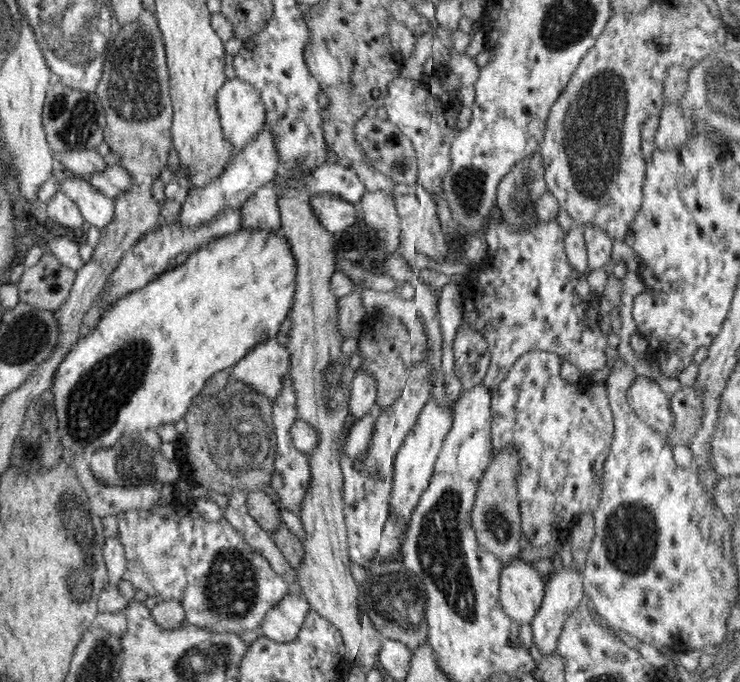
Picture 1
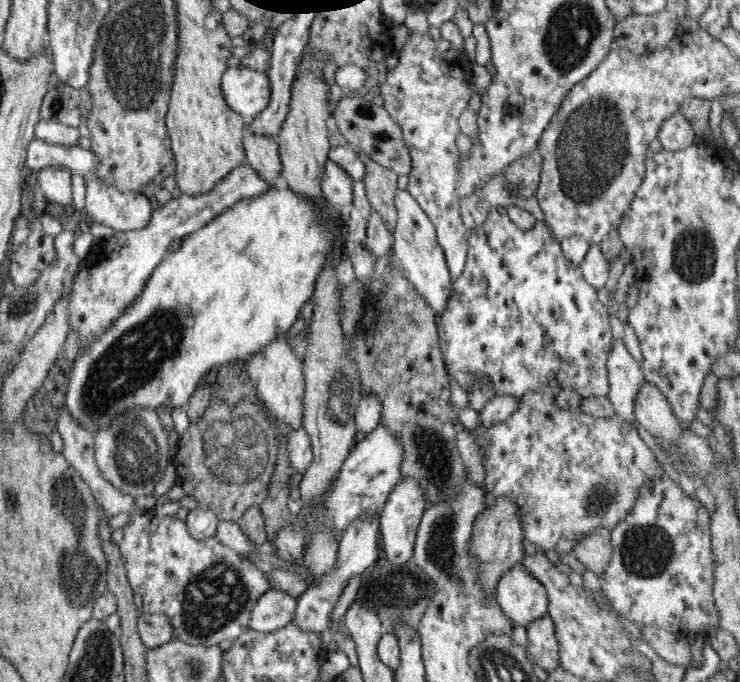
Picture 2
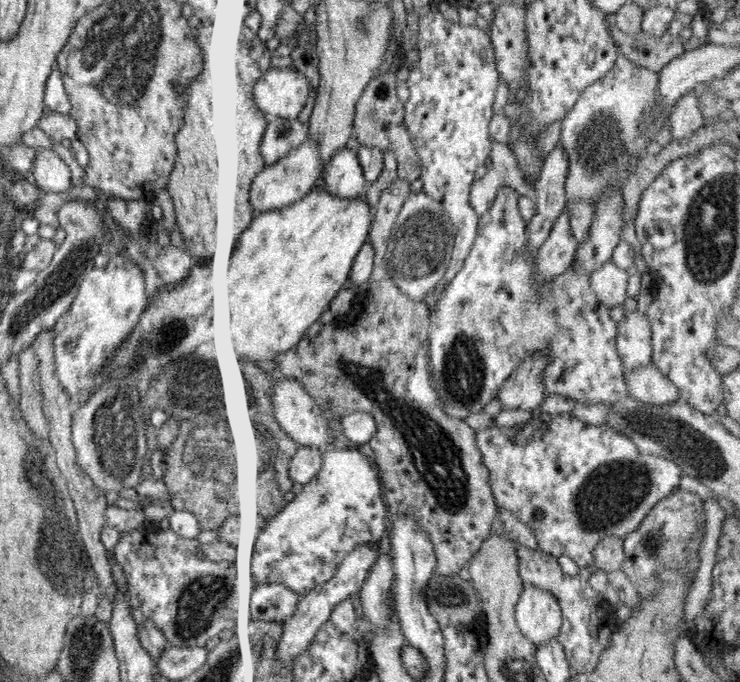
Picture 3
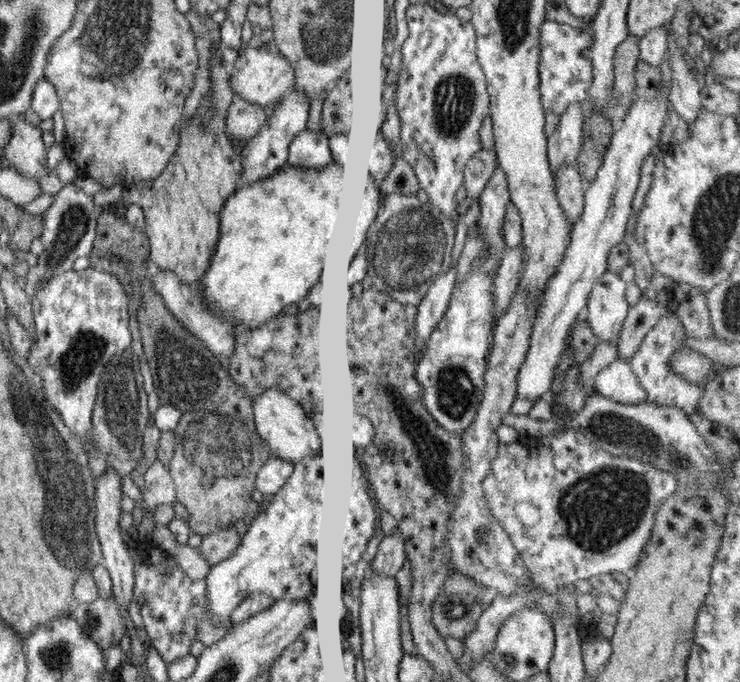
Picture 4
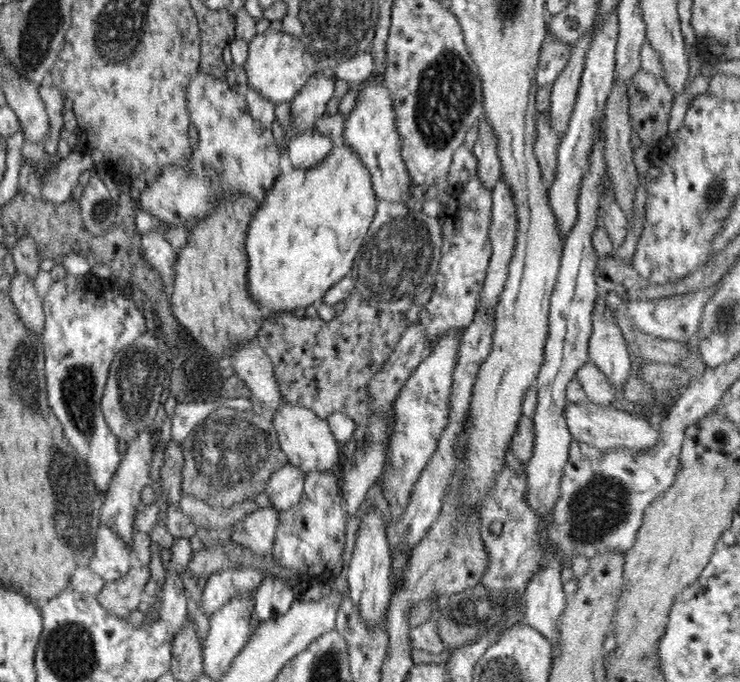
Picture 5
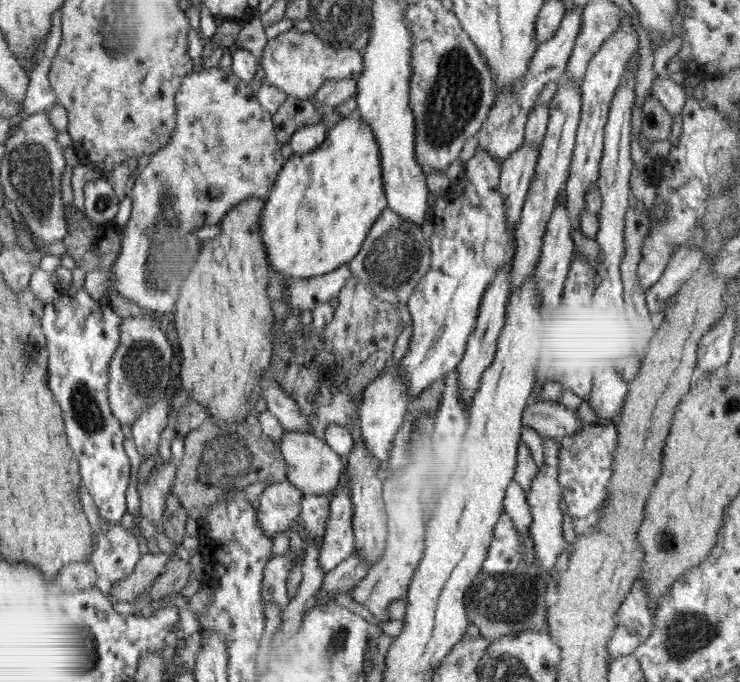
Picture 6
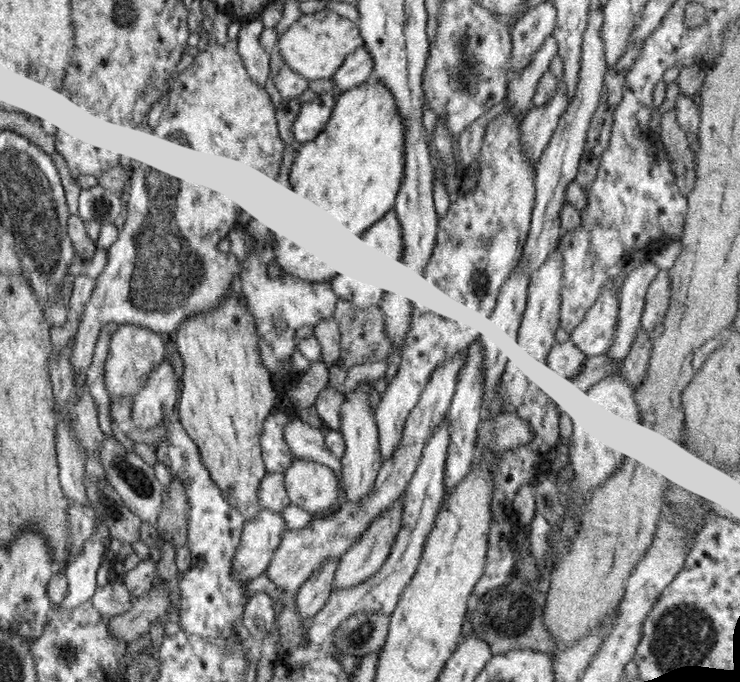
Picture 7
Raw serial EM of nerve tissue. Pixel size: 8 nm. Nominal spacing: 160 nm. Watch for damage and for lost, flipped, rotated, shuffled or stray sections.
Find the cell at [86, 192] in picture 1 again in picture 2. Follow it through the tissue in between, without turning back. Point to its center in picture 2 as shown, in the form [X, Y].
[123, 212]

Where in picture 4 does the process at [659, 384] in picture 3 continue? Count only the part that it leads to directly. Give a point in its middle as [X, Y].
[616, 382]

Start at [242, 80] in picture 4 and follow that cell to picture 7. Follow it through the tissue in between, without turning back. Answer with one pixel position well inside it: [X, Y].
[317, 44]

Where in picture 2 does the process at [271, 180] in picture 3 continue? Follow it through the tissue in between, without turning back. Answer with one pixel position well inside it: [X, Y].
[111, 279]

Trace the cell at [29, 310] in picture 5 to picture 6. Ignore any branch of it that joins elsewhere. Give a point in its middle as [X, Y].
[16, 266]

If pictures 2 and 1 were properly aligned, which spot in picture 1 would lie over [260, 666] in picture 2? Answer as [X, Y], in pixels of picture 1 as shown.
[272, 670]

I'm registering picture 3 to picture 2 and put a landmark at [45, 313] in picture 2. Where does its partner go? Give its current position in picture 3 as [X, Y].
[45, 317]

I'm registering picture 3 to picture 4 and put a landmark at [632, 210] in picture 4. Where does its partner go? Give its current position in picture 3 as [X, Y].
[630, 203]

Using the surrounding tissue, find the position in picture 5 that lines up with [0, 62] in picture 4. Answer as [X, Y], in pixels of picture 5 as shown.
[13, 55]

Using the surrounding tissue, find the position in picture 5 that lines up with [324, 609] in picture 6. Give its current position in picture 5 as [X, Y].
[327, 619]

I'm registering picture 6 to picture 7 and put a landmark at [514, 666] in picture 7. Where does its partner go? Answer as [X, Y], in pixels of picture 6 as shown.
[522, 651]

